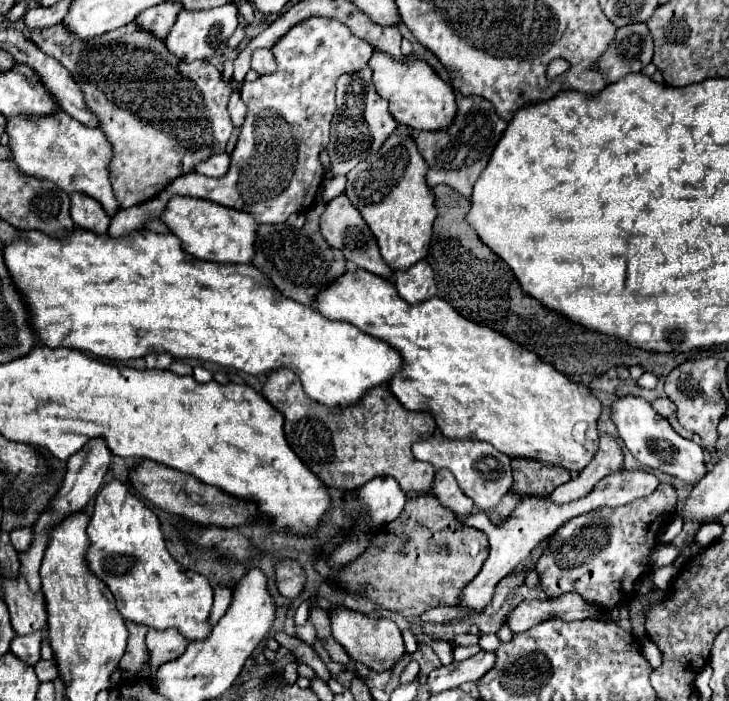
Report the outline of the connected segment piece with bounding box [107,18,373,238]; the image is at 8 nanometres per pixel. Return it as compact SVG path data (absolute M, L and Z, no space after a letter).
M309 18L297 24L293 30L289 30L273 48L279 68L271 76L259 76L255 82L243 82L241 86L241 98L247 104L249 112L245 118L245 124L239 134L239 142L231 154L231 168L223 178L207 178L197 172L191 172L187 176L181 176L173 180L157 198L147 200L139 206L133 206L129 210L119 210L113 224L109 226L109 236L121 238L125 234L141 232L145 230L145 224L149 220L161 218L167 202L173 196L191 196L201 200L211 200L215 204L237 208L251 212L255 220L261 224L277 224L285 222L289 214L293 212L305 212L315 204L317 190L323 182L323 166L319 162L319 152L329 142L329 124L335 112L335 82L343 72L357 72L357 68L365 68L365 64L371 58L373 46L349 32L345 24L333 18Z

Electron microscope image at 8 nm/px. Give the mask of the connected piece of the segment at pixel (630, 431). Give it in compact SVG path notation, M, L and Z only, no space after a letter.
M635 396L617 398L613 404L613 420L623 444L645 468L657 468L669 476L683 480L685 484L697 484L707 476L703 448L679 436L667 422L667 418L659 416L647 400Z

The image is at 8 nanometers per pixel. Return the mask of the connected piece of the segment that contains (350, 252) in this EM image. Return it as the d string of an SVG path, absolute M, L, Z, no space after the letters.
M345 194L333 198L327 206L325 206L325 212L321 214L319 218L319 224L321 224L321 234L323 238L333 246L333 248L339 248L345 258L353 264L357 264L359 268L363 270L369 270L371 274L377 274L377 276L383 276L383 278L391 278L391 268L381 260L379 256L379 246L377 246L377 240L373 236L373 232L369 230L369 226L365 224L365 220L361 218L361 214L351 206L349 198Z

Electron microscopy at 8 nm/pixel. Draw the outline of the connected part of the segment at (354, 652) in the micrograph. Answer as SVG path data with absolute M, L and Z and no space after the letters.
M333 608L329 610L331 616L331 630L333 630L333 638L347 650L351 660L363 662L373 670L387 670L391 664L395 664L399 660L399 656L405 652L403 646L403 636L397 628L397 624L389 618L369 618L363 612L357 610L349 610L349 608Z

